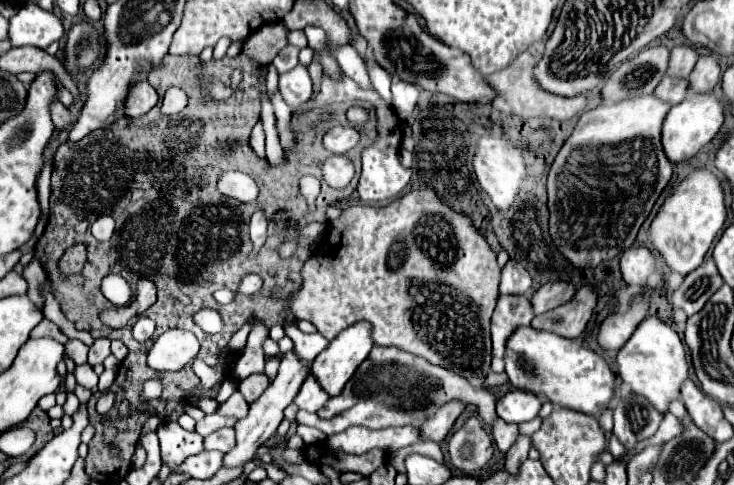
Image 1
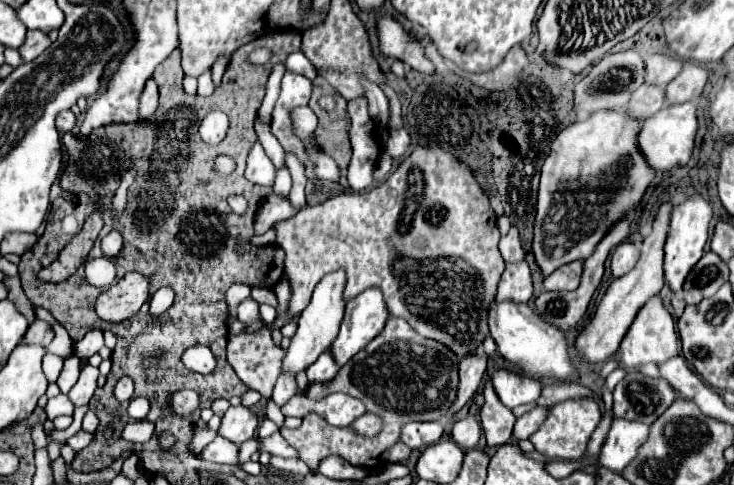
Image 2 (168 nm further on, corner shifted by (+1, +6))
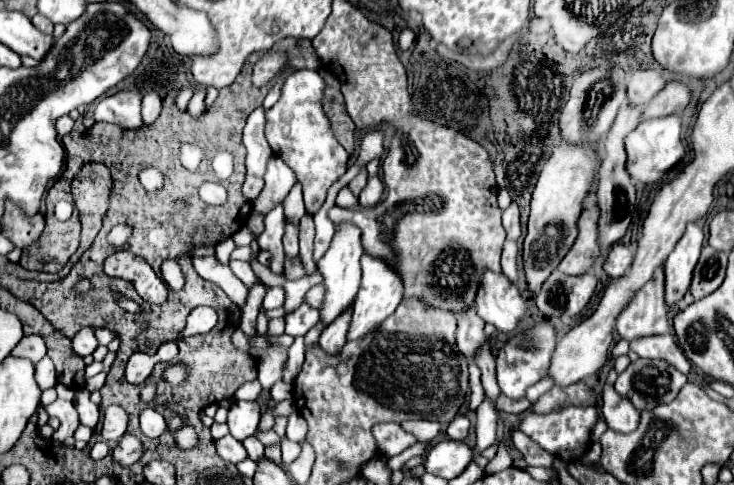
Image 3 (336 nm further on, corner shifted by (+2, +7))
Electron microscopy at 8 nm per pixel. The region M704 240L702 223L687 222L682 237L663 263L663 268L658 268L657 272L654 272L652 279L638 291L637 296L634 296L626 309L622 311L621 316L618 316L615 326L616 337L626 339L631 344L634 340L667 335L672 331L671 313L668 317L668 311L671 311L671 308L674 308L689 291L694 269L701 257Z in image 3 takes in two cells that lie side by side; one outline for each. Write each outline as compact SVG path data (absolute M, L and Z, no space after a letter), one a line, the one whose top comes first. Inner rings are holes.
M687 222L682 237L663 263L665 300L670 308L674 308L689 291L704 240L702 223Z
M658 268L654 276L634 296L618 316L616 337L631 344L641 338L667 335L672 331L671 308L665 300L665 276Z

